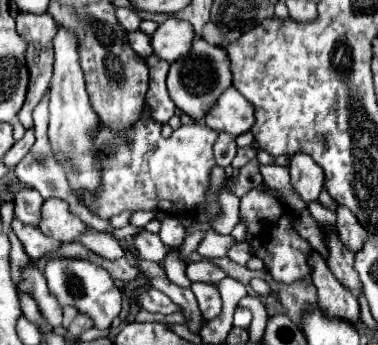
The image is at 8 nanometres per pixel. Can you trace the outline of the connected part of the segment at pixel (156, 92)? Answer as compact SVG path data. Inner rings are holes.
M148 56L146 60L146 66L150 70L150 82L148 82L148 94L146 94L146 102L150 104L152 108L152 116L154 120L158 122L168 122L174 114L174 104L168 96L168 90L166 90L166 74L168 74L168 62L160 60L158 56Z

